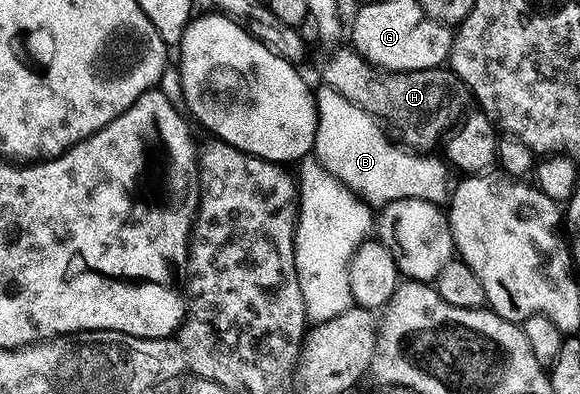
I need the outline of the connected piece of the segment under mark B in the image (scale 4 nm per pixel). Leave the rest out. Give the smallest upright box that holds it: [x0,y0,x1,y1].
[313,84,449,207]

